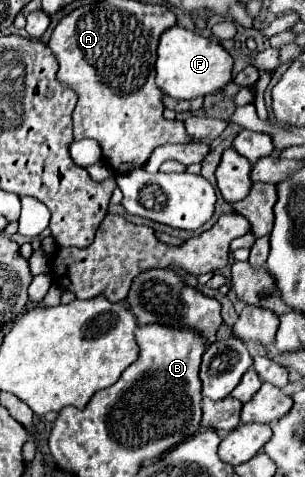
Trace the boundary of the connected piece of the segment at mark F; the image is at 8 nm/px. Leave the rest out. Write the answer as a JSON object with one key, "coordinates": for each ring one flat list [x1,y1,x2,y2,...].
{"coordinates":[[181,29,181,37,163,37,157,47,157,87,173,99,195,99,223,91,233,81,233,57,215,41]]}

